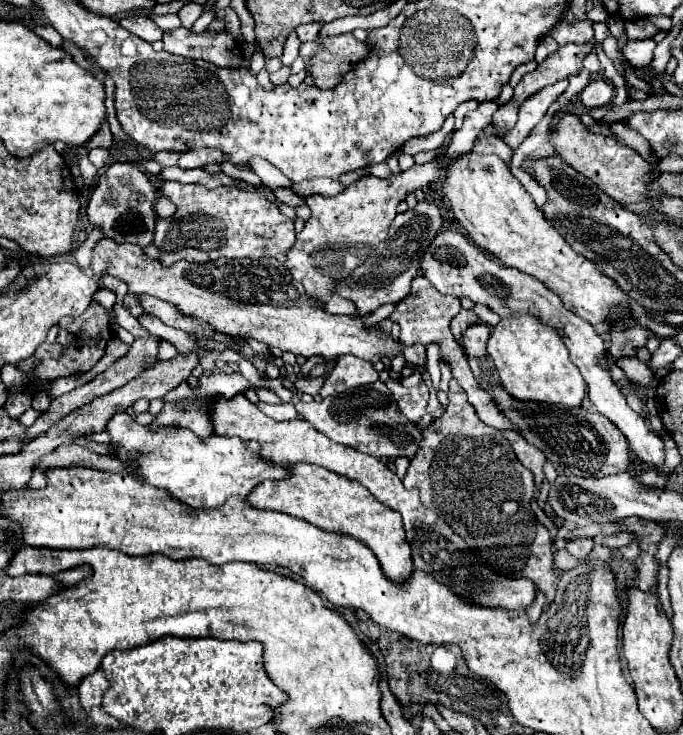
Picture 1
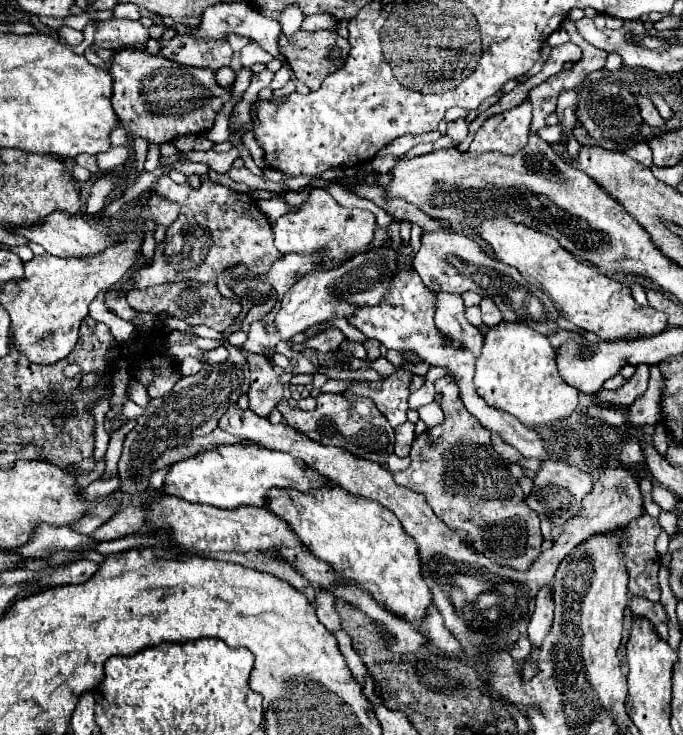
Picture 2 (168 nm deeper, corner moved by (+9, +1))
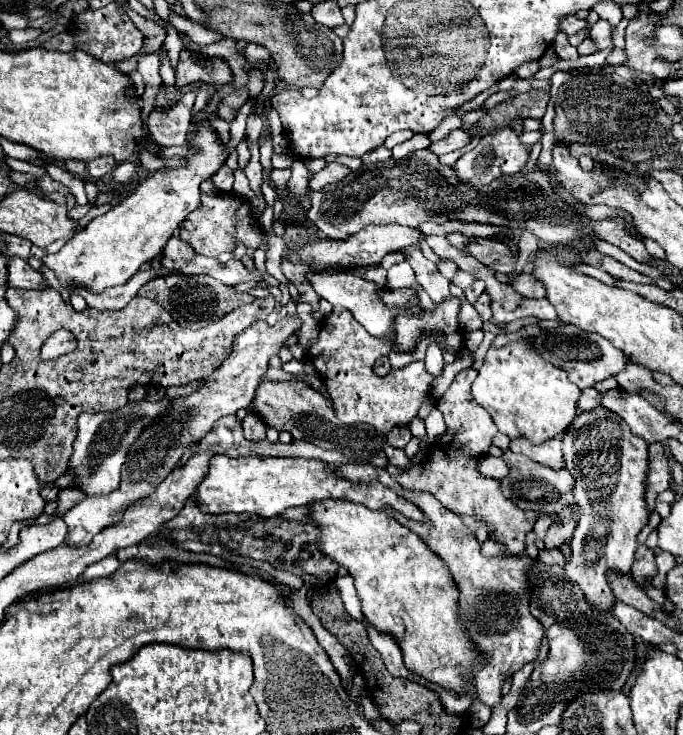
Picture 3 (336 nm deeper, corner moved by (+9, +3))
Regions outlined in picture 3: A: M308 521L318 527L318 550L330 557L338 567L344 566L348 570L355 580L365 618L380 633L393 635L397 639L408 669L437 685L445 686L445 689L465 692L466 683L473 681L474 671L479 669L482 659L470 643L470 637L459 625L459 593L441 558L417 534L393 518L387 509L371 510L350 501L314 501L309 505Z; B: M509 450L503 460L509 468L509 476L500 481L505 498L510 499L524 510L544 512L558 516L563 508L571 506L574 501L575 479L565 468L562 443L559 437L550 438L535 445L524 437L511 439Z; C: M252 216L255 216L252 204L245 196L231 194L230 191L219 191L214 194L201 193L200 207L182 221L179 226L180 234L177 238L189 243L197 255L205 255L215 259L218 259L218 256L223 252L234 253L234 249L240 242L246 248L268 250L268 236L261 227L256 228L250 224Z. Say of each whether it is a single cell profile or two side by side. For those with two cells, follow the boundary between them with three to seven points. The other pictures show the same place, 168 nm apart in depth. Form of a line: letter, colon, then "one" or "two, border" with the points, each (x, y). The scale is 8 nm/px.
A: one
B: two, border (509, 450), (526, 455), (533, 461), (539, 461), (553, 469), (564, 467)
C: one

